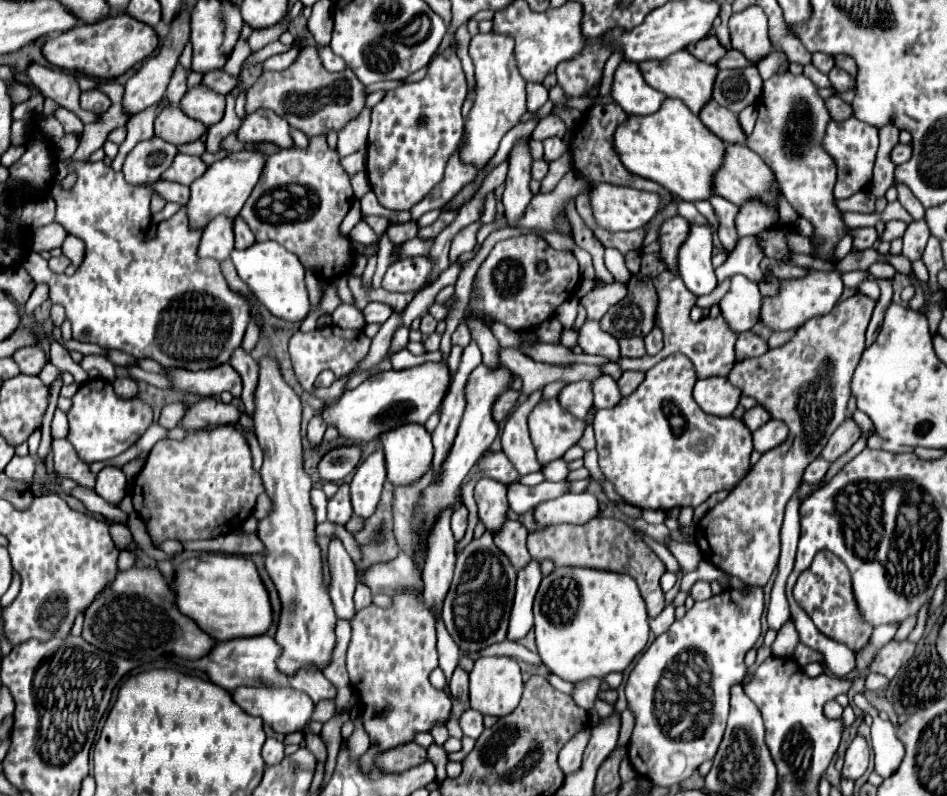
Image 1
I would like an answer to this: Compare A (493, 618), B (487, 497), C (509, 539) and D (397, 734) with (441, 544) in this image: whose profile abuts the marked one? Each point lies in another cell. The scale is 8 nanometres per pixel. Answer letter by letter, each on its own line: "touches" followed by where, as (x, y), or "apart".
A: touches (449, 586)
B: apart
C: apart
D: touches (426, 605)

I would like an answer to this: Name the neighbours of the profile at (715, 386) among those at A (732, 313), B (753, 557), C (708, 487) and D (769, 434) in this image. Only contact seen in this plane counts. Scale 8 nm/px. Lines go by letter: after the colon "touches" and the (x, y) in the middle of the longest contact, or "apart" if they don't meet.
A: apart
B: touches (735, 385)
C: touches (701, 407)
D: apart

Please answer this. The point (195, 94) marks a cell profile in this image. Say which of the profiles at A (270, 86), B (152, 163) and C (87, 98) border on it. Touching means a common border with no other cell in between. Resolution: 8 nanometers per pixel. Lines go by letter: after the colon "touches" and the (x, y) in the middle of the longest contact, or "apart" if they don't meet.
A: apart
B: apart
C: apart

